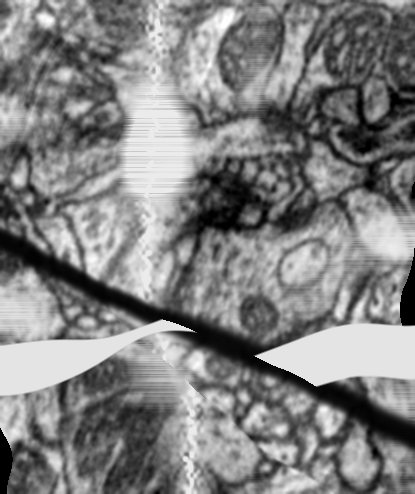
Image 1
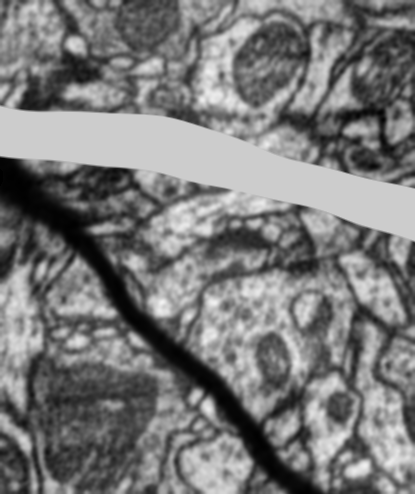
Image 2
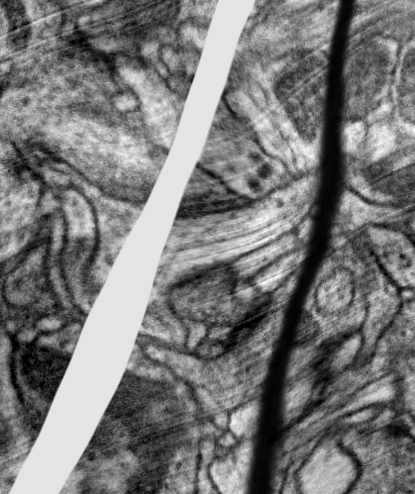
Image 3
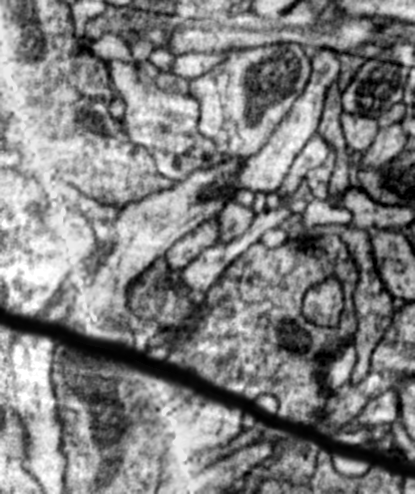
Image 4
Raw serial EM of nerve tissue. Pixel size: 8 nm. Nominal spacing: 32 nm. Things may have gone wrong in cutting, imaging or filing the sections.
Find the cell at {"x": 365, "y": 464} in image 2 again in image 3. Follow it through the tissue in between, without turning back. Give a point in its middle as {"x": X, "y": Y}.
{"x": 362, "y": 416}

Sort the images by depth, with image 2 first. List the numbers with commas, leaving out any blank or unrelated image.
2, 1, 3, 4

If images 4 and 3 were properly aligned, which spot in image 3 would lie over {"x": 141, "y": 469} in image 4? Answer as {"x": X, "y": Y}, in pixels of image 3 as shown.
{"x": 180, "y": 487}

